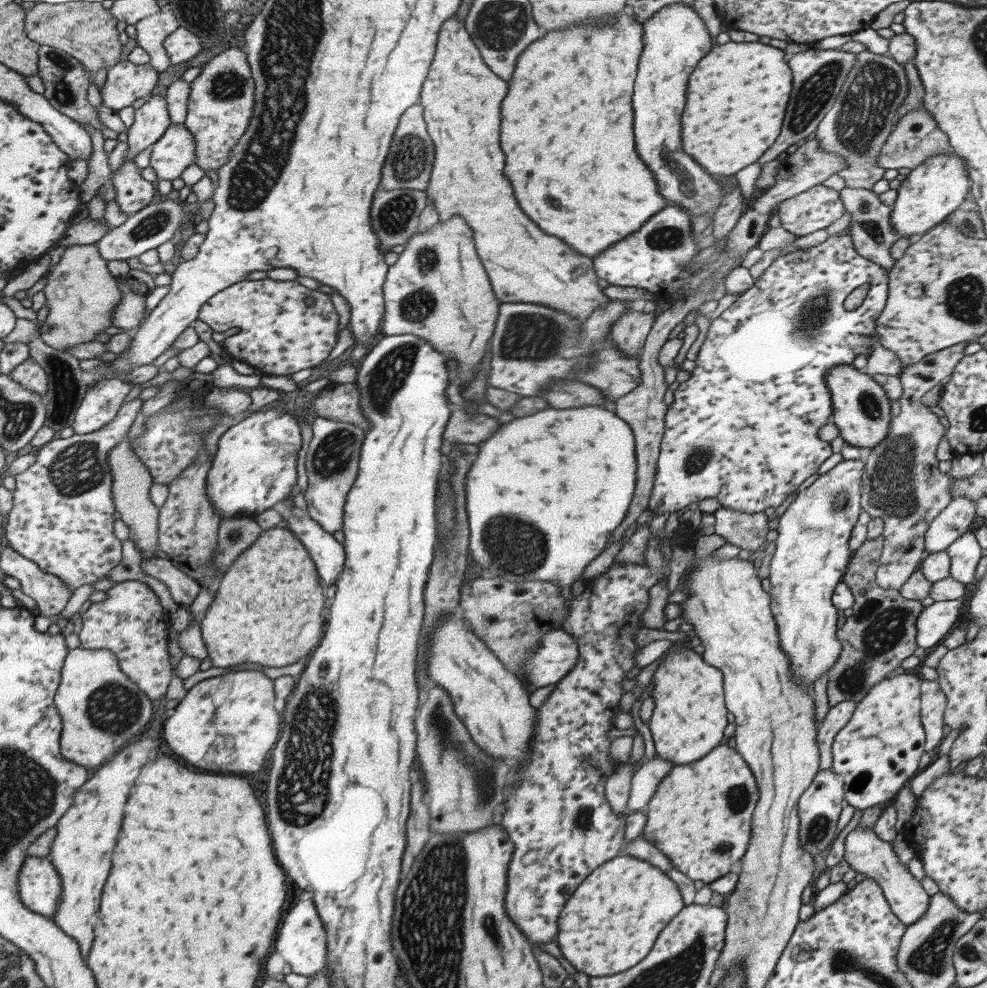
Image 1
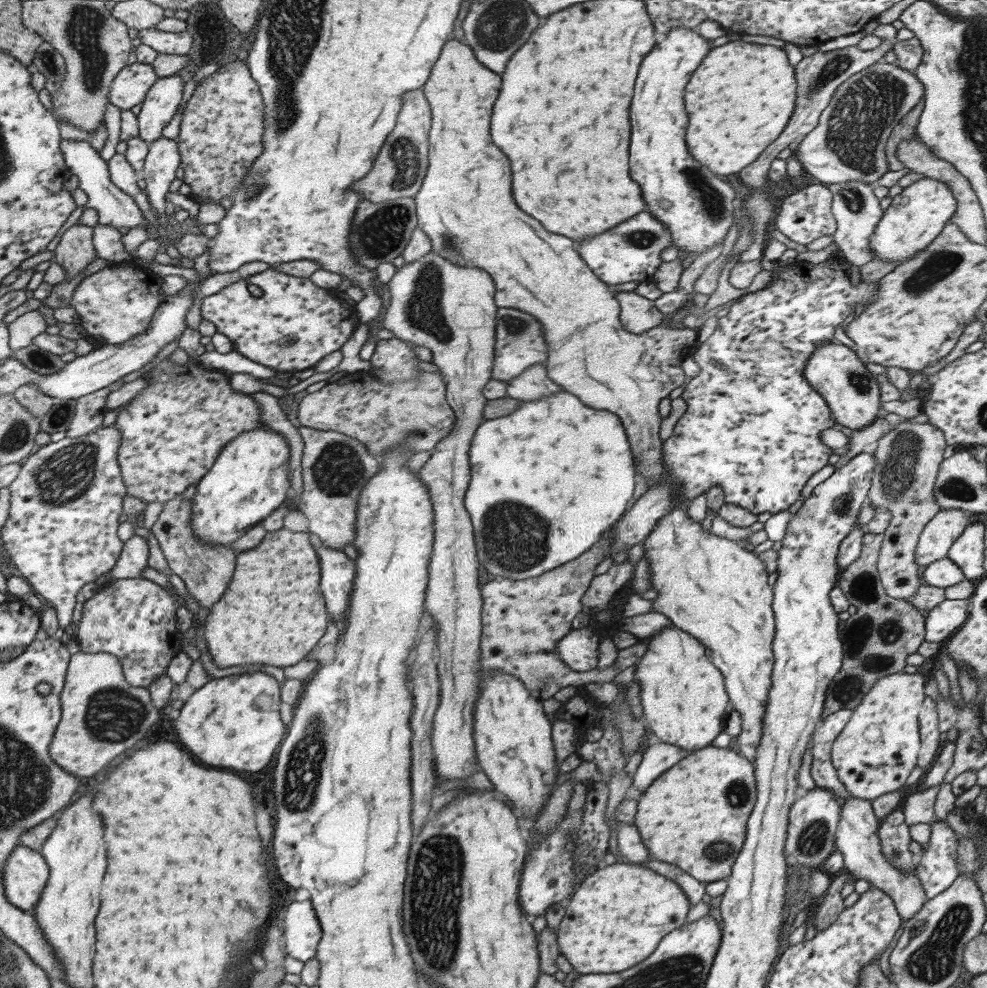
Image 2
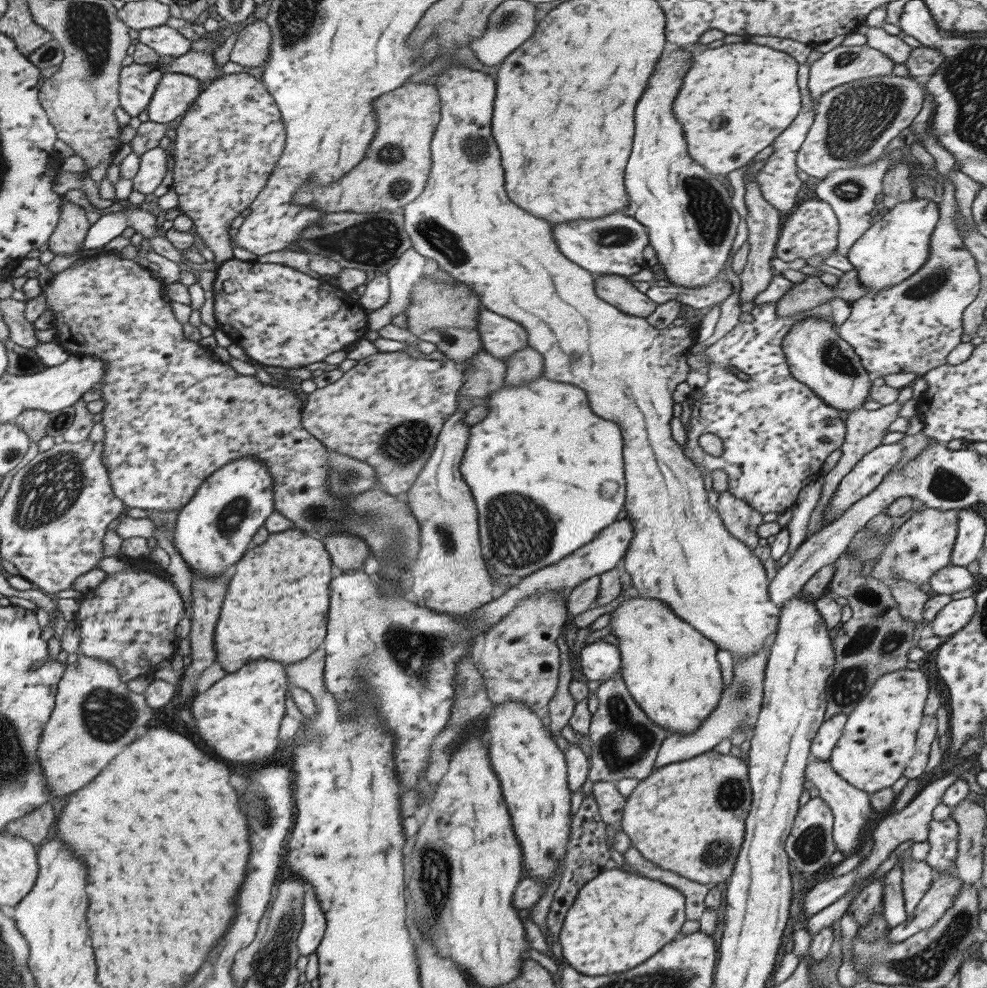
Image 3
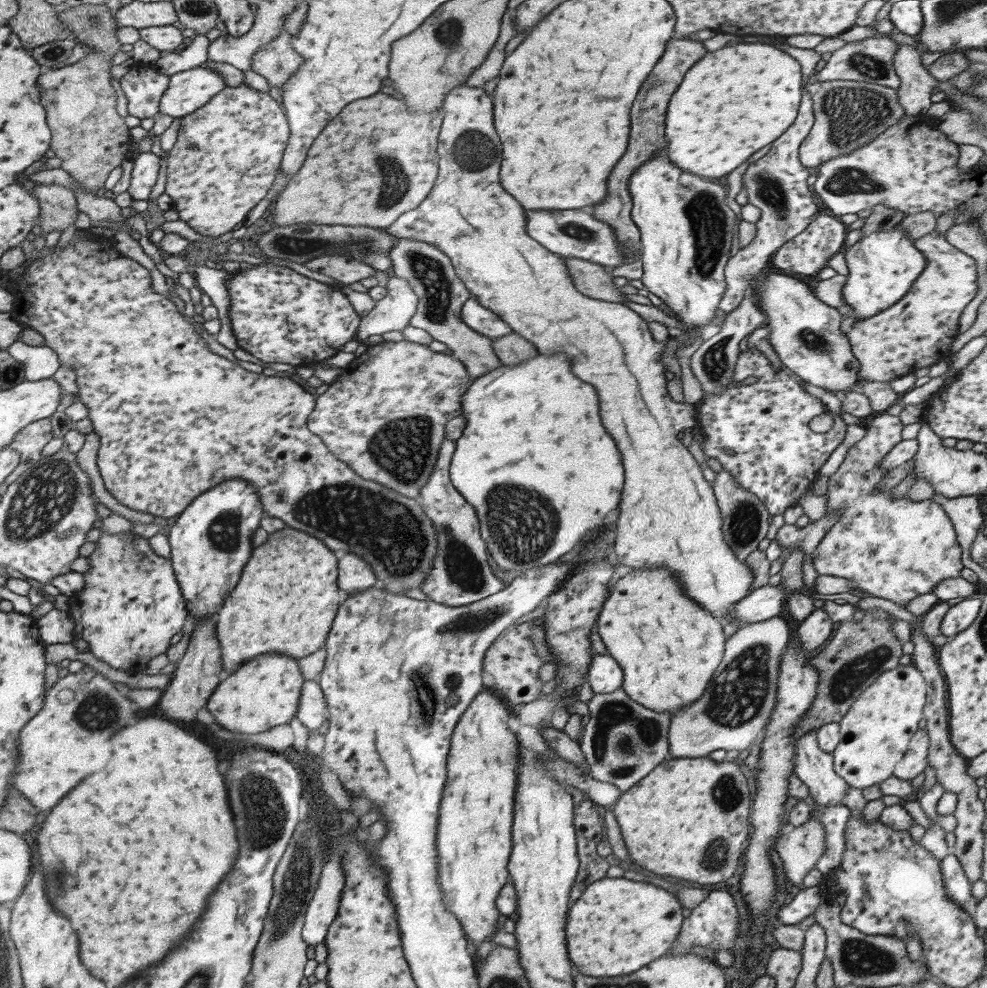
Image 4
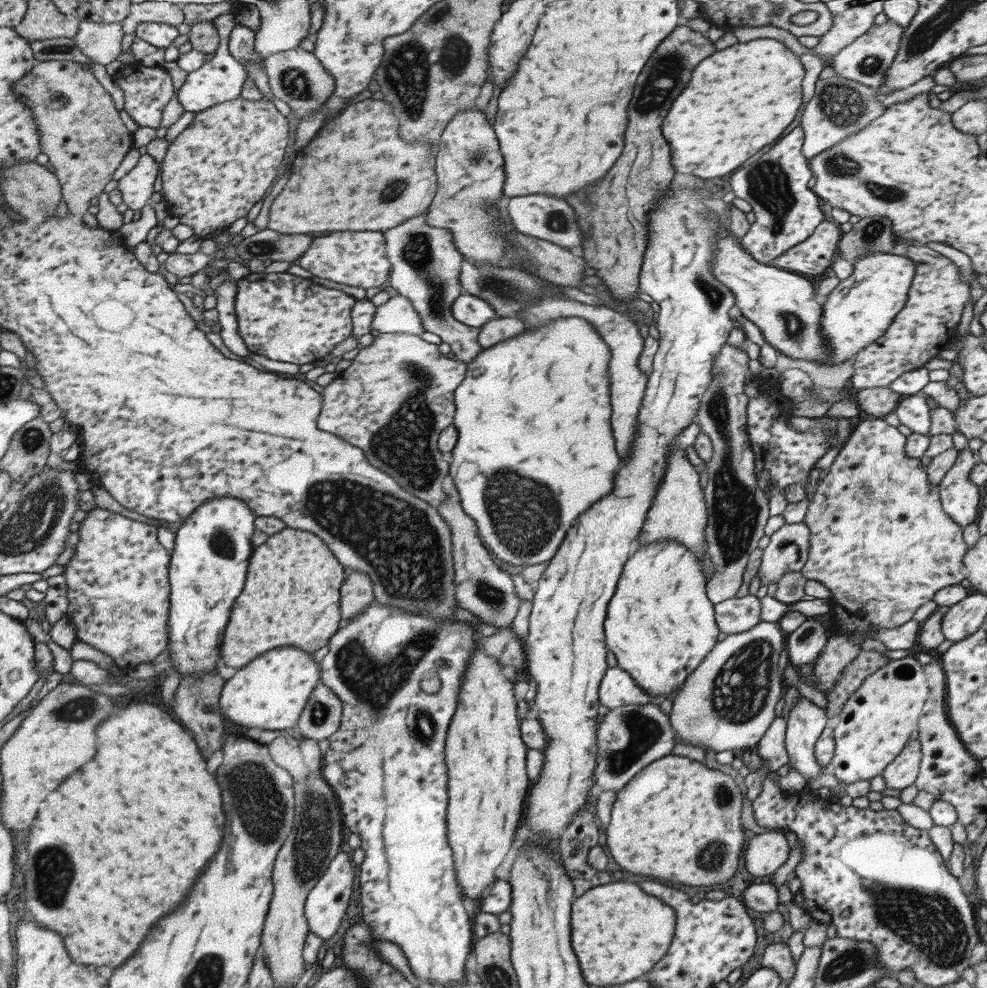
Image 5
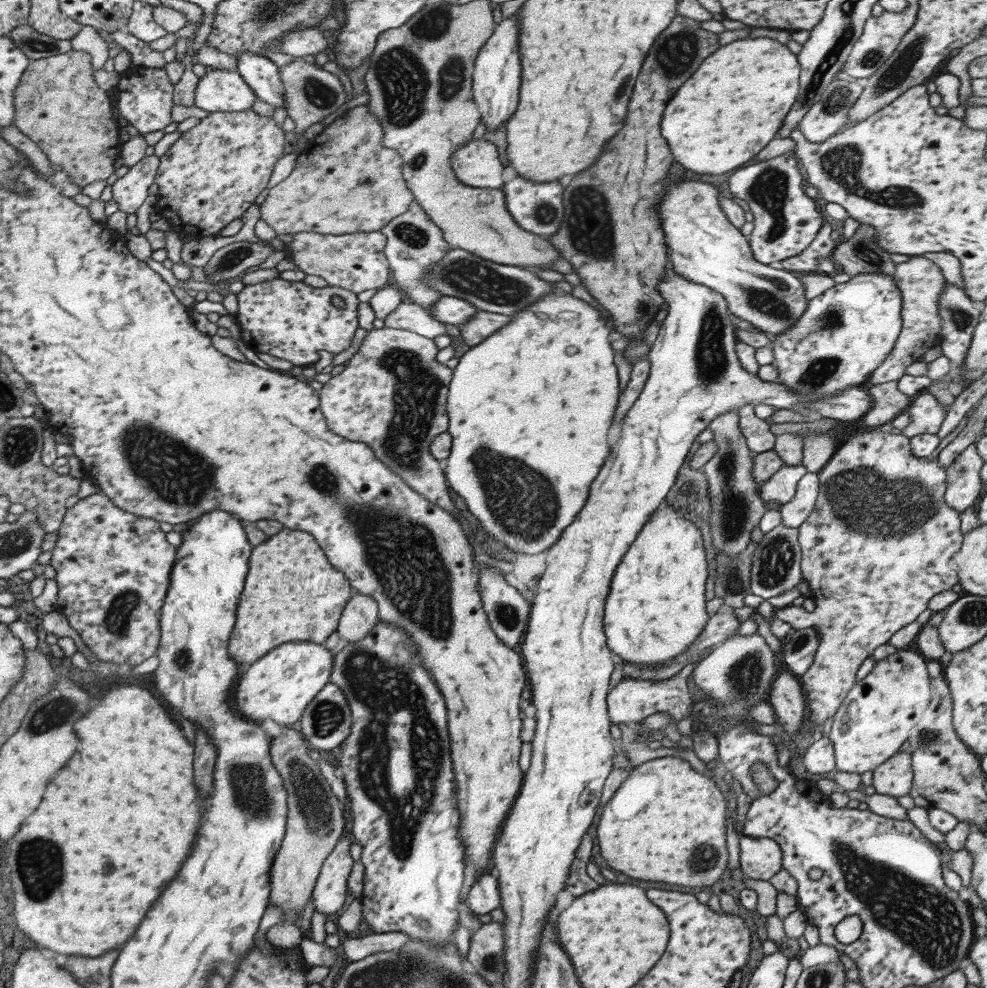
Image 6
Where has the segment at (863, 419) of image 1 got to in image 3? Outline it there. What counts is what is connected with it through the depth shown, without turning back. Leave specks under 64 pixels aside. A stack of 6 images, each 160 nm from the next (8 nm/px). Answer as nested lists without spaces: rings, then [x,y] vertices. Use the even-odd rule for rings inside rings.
[[[805,317],[787,331],[781,341],[781,350],[795,380],[809,387],[826,405],[848,413],[869,400],[870,381],[860,358],[833,328],[831,321]]]

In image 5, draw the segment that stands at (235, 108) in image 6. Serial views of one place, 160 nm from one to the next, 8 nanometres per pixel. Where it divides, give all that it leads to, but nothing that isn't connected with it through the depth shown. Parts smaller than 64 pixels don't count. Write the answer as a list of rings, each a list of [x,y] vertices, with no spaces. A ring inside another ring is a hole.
[[[234,12],[216,16],[212,24],[219,36],[219,45],[213,58],[211,58],[209,62],[205,62],[205,64],[197,68],[197,70],[189,72],[185,81],[181,84],[181,87],[179,87],[179,91],[177,91],[177,100],[187,112],[201,112],[214,104],[237,98],[240,96],[240,90],[244,80],[248,78],[241,63],[237,63],[237,61],[229,55],[227,48],[228,37],[234,26]]]

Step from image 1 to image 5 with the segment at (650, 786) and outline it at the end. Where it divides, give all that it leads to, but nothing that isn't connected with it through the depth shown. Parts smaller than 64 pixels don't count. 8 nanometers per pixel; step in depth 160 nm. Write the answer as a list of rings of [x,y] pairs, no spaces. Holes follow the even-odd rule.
[[[761,622],[745,632],[728,634],[717,641],[700,663],[682,682],[679,690],[671,698],[672,707],[668,721],[674,734],[683,745],[700,746],[715,753],[723,751],[746,750],[755,748],[767,727],[775,717],[775,704],[781,696],[781,671],[777,667],[777,658],[784,654],[785,634],[776,622]]]

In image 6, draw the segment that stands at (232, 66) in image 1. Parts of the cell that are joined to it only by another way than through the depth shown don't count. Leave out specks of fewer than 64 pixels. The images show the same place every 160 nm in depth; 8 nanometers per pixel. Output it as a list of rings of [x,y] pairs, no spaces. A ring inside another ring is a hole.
[[[251,109],[241,112],[209,112],[196,126],[181,134],[169,147],[156,168],[154,182],[157,184],[155,206],[164,210],[169,218],[172,230],[185,232],[192,237],[216,235],[220,230],[254,204],[253,200],[263,188],[266,188],[272,168],[283,155],[285,132],[277,127],[269,116],[259,116]]]

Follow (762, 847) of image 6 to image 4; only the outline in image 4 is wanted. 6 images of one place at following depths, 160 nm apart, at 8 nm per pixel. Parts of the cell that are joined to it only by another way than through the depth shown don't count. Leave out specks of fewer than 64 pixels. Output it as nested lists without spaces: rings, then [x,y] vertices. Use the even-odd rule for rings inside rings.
[[[810,813],[807,821],[797,828],[788,828],[786,832],[781,833],[774,842],[775,852],[781,859],[782,871],[786,879],[793,885],[798,887],[802,882],[803,876],[813,869],[816,860],[823,852],[823,829],[821,825],[811,819]]]

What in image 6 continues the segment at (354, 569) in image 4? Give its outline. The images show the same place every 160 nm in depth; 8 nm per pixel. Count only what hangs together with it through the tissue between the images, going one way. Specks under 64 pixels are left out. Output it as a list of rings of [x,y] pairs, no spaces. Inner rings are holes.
[[[353,592],[341,612],[336,634],[346,642],[361,640],[378,623],[378,609],[370,596]]]

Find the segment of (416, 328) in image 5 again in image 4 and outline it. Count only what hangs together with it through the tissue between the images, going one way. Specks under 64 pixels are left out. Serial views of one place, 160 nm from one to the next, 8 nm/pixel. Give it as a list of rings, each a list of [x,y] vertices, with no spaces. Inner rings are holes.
[[[396,276],[389,277],[385,288],[385,296],[381,300],[376,300],[374,307],[363,318],[360,318],[352,340],[359,342],[369,338],[369,336],[385,334],[385,332],[391,332],[391,330],[401,332],[405,326],[409,325],[409,321],[416,311],[417,295],[411,290],[404,278],[397,278]]]

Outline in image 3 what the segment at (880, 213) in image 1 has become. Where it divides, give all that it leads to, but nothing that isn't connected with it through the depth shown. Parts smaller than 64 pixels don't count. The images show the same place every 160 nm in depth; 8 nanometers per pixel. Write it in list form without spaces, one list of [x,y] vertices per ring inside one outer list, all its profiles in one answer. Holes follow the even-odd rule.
[[[893,149],[883,152],[873,162],[853,168],[840,168],[828,172],[825,178],[813,188],[815,196],[826,202],[838,220],[837,244],[835,252],[845,256],[850,246],[869,228],[873,212],[876,211],[875,195],[882,192],[882,179],[888,175],[892,160],[904,156],[904,152]]]

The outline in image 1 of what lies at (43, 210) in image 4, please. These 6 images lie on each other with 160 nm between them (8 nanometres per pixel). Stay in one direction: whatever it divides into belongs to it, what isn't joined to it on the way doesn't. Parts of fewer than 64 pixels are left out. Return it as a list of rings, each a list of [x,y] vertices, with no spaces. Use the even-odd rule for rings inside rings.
[[[94,243],[65,247],[59,261],[46,278],[43,294],[48,307],[46,319],[38,327],[38,338],[51,348],[68,352],[70,346],[94,341],[95,334],[112,326],[110,316],[120,299],[117,280],[109,274]]]

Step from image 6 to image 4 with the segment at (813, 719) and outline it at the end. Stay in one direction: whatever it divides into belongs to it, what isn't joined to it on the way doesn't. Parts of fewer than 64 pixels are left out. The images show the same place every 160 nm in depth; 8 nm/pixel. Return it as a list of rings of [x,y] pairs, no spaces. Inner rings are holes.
[[[883,413],[874,417],[864,428],[864,436],[846,451],[843,461],[837,472],[829,476],[827,484],[827,513],[841,511],[835,524],[829,532],[821,538],[814,549],[812,565],[818,575],[838,576],[846,578],[854,584],[855,589],[867,592],[875,598],[893,601],[893,604],[905,608],[907,602],[921,594],[929,594],[944,578],[955,578],[964,567],[962,564],[962,551],[957,545],[954,528],[951,521],[931,499],[921,502],[911,502],[907,498],[891,500],[888,492],[877,493],[875,487],[885,476],[885,469],[878,467],[884,456],[901,442],[900,432],[903,425],[898,416]]]

